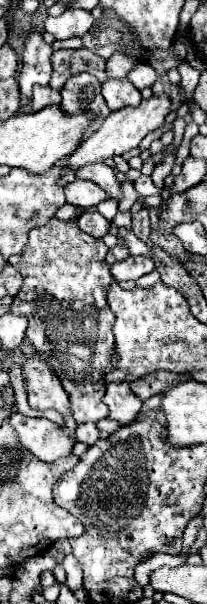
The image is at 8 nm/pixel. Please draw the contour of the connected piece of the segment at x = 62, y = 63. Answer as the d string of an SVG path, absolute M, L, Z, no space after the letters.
M84 47L68 49L68 51L54 51L50 87L60 91L64 87L66 79L70 79L72 75L78 75L78 73L90 73L100 83L104 83L108 79L104 67L106 67L106 61L100 55L96 55L94 51L88 51Z

